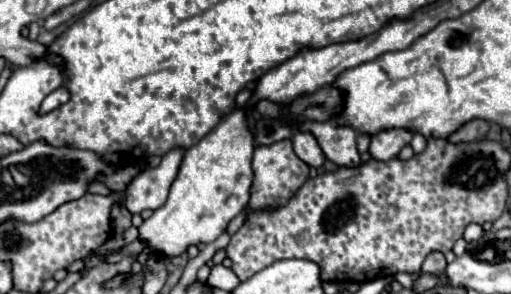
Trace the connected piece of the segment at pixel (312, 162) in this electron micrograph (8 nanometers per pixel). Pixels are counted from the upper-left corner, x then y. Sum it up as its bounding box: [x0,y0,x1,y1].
[292,131,326,169]

